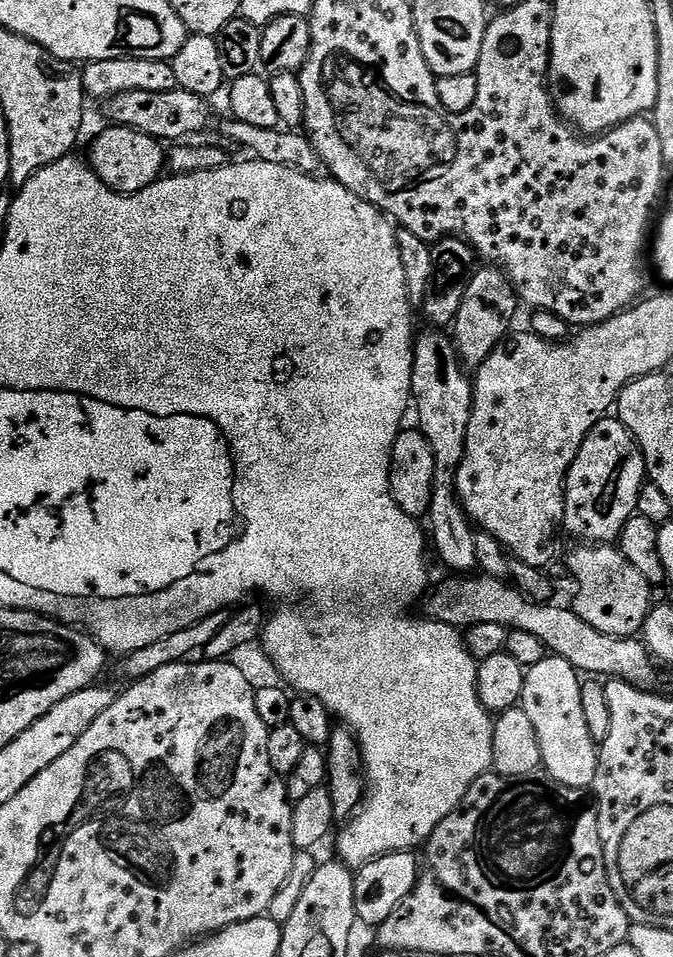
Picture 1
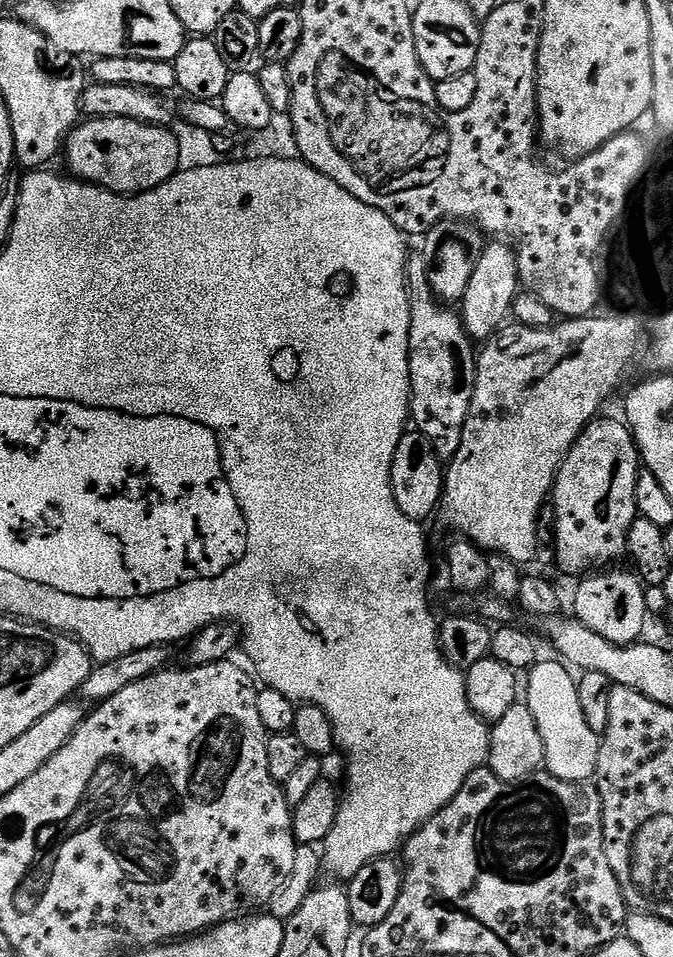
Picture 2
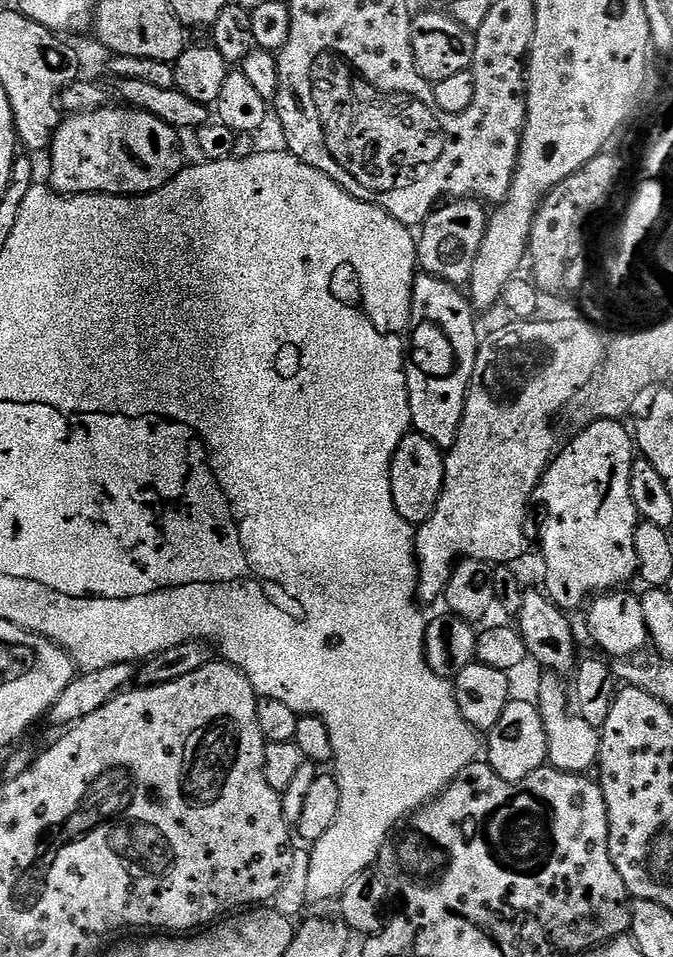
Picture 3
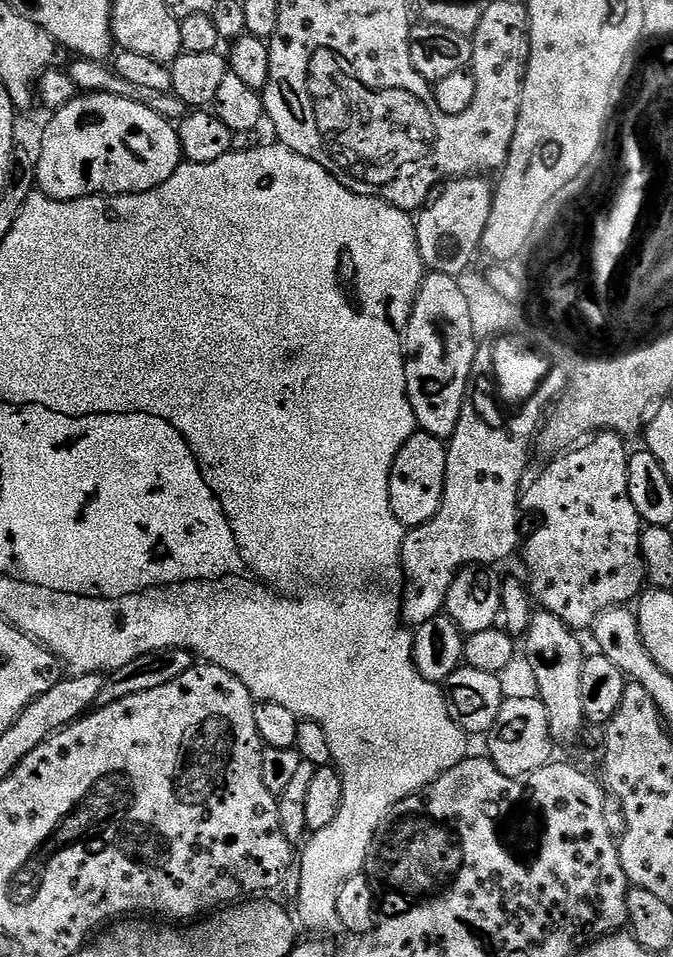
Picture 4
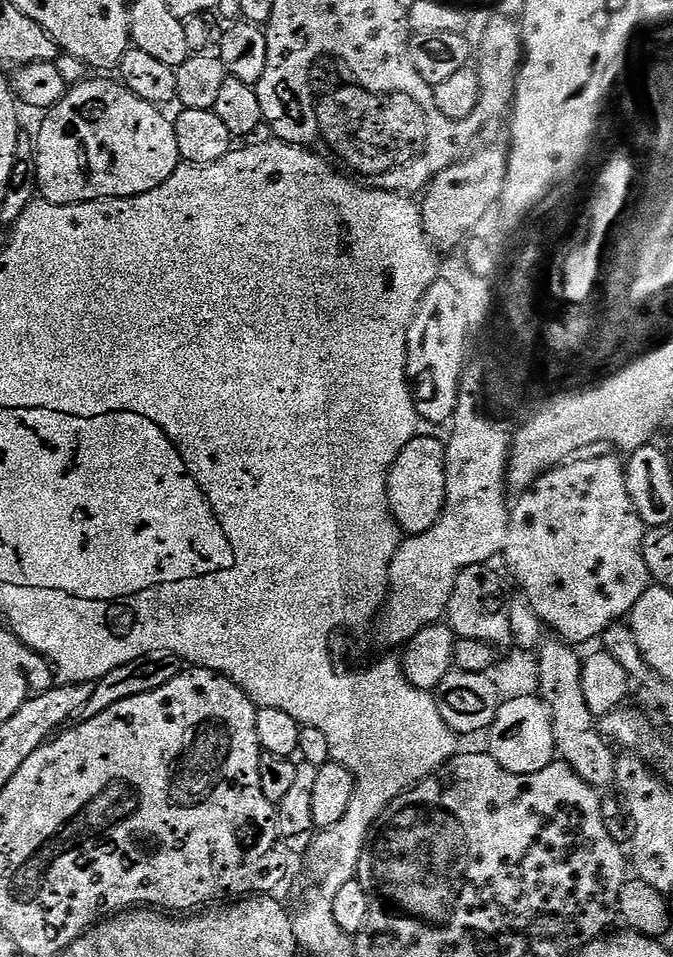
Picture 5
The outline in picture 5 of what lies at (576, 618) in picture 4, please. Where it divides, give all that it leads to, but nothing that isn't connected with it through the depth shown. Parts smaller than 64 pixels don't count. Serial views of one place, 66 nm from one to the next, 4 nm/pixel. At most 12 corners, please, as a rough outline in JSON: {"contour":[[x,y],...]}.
{"contour":[[625,461],[515,497],[502,560],[565,644],[652,584]]}

